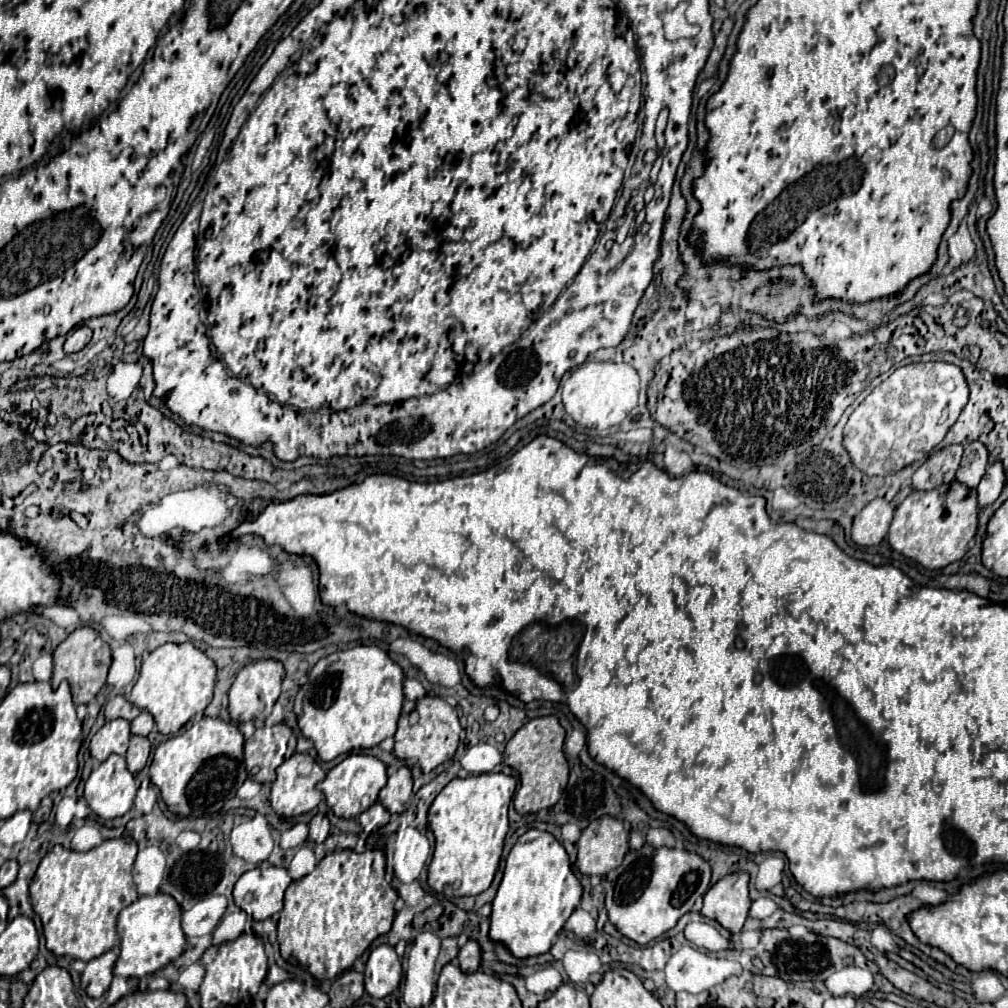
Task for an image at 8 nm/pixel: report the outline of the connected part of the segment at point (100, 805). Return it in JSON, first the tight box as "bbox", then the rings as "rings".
{"bbox":[83,754,137,820],"rings":[[[111,754],[97,770],[91,772],[83,798],[99,818],[113,820],[131,810],[135,792],[137,782],[127,770],[125,758]]]}

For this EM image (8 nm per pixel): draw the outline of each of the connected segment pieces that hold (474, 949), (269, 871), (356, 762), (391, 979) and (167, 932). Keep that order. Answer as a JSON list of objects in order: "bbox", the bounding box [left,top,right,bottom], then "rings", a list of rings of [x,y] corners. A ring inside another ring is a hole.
[{"bbox":[459,940,481,974],"rings":[[[467,940],[467,944],[459,950],[459,966],[465,974],[471,974],[475,970],[479,970],[479,964],[481,964],[481,950],[479,950],[479,944],[475,940]]]},{"bbox":[233,866,291,920],"rings":[[[259,866],[245,872],[233,890],[235,904],[243,908],[253,920],[265,920],[283,908],[283,892],[291,884],[291,876],[285,868]],[[245,894],[253,894],[253,900],[245,904]]]},{"bbox":[317,754,387,818],"rings":[[[351,754],[343,762],[339,762],[335,768],[331,768],[325,780],[317,784],[317,788],[325,794],[325,800],[335,816],[357,818],[371,804],[377,802],[377,794],[385,786],[385,782],[387,782],[387,772],[381,760],[377,760],[375,756],[367,756],[367,754]]]},{"bbox":[365,944,403,998],"rings":[[[381,944],[375,948],[365,964],[365,990],[373,998],[389,996],[401,982],[403,968],[395,954],[395,948]]]},{"bbox":[115,894,185,978],"rings":[[[169,894],[141,896],[131,906],[123,908],[117,920],[117,932],[121,938],[121,954],[115,964],[115,976],[143,978],[177,960],[185,946],[185,932],[181,928],[181,908]]]}]

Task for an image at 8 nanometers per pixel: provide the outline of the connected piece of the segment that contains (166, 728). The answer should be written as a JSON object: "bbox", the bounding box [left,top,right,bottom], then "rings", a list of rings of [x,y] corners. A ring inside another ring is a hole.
{"bbox":[129,642,217,736],"rings":[[[167,642],[143,658],[139,678],[131,690],[129,702],[133,702],[139,710],[149,712],[155,718],[157,730],[165,736],[171,736],[181,726],[185,726],[193,716],[203,714],[203,710],[213,698],[213,688],[217,680],[215,674],[217,674],[215,662],[209,660],[191,642],[185,644]]]}

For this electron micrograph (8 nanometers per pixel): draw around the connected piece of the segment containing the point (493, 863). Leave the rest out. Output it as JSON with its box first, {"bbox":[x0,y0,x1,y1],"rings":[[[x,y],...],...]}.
{"bbox":[429,772,517,898],"rings":[[[487,772],[487,774],[467,776],[467,778],[453,778],[433,800],[433,804],[429,808],[429,830],[435,836],[435,852],[433,852],[433,860],[429,864],[429,886],[437,894],[441,894],[445,898],[477,896],[491,886],[493,876],[499,868],[503,840],[509,830],[507,808],[515,794],[515,786],[517,786],[517,782],[513,776]]]}

